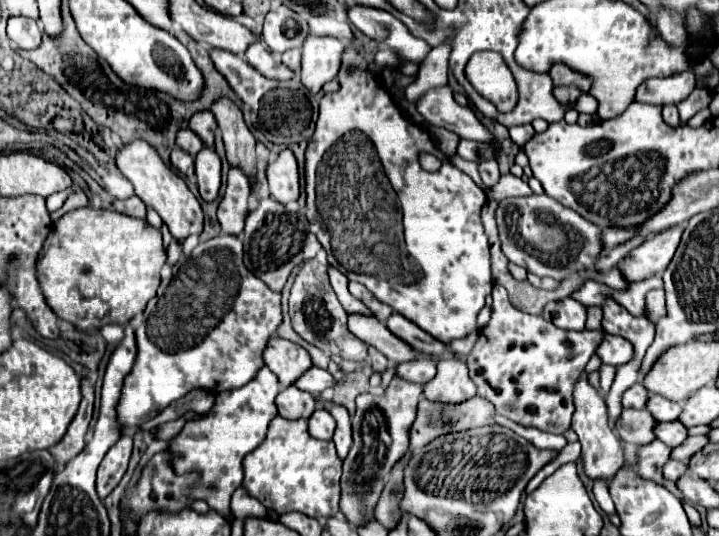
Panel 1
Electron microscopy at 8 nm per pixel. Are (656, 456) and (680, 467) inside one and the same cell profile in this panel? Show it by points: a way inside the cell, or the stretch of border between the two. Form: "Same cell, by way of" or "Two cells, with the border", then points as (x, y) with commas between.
Two cells, with the border (671, 459), (663, 467), (663, 477), (666, 477), (671, 481), (677, 481)

